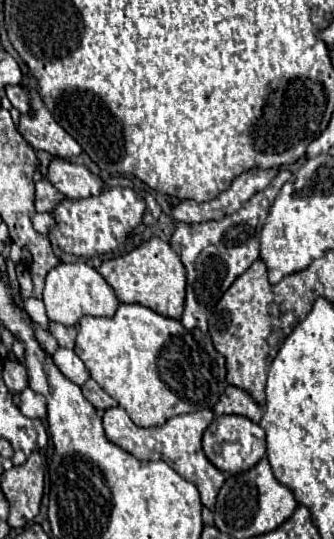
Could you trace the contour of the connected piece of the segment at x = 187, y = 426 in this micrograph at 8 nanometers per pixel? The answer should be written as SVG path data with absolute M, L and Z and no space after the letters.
M113 406L107 408L103 412L103 428L105 428L105 436L109 442L117 444L119 448L123 448L125 452L133 454L139 460L163 460L167 462L179 476L183 476L187 482L193 482L201 494L201 502L209 508L215 506L215 498L219 494L219 488L225 482L223 472L219 472L205 456L203 448L201 448L201 436L205 432L205 428L211 424L213 420L213 410L203 408L199 412L191 412L191 414L181 414L181 416L173 416L169 418L165 424L155 426L155 428L141 428L135 426L133 420L127 416L127 412L121 406Z

